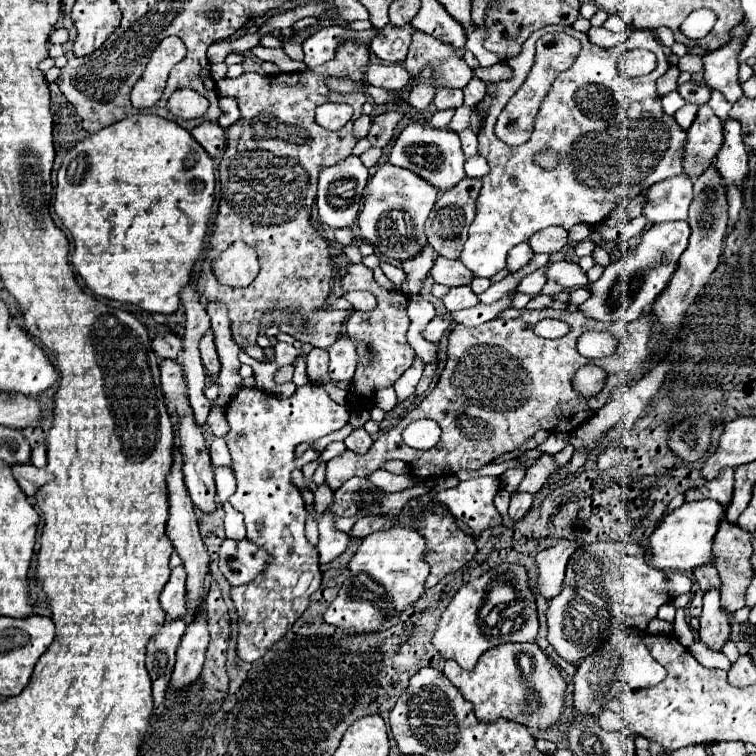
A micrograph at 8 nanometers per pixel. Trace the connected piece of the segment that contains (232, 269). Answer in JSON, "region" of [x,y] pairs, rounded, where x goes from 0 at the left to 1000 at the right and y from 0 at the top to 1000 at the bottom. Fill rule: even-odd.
{"region":[[[324,320],[303,325],[279,352],[288,372],[306,380],[329,378],[343,360],[340,336]]]}

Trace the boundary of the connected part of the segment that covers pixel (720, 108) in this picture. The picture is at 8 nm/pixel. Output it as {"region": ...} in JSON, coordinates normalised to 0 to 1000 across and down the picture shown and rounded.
{"region":[[[942,118],[940,128],[935,138],[954,159],[964,157],[964,146],[967,146],[968,138],[962,135],[954,122]]]}

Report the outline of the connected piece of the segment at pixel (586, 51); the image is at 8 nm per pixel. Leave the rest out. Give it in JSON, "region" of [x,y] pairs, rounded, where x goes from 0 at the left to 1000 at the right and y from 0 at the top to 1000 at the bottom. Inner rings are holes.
{"region":[[[721,34],[721,37],[710,40],[692,58],[689,71],[684,77],[671,79],[671,85],[676,87],[679,101],[673,106],[655,108],[655,116],[652,116],[655,130],[649,132],[649,138],[642,148],[636,172],[631,175],[634,204],[644,209],[649,225],[642,235],[636,235],[639,249],[636,249],[636,257],[631,265],[631,286],[620,302],[620,317],[615,320],[615,328],[610,336],[610,347],[620,357],[626,357],[628,365],[639,365],[639,368],[649,368],[652,362],[665,357],[671,333],[681,323],[697,320],[705,307],[710,307],[716,302],[726,302],[726,299],[745,299],[747,304],[755,304],[761,296],[790,299],[792,294],[798,294],[806,286],[806,280],[811,275],[829,270],[835,262],[851,257],[858,246],[864,246],[874,238],[882,238],[888,233],[898,233],[903,228],[901,209],[903,209],[906,183],[909,183],[909,175],[901,172],[901,167],[896,167],[893,156],[882,153],[874,146],[874,135],[866,124],[866,108],[872,101],[877,101],[885,93],[885,82],[882,82],[880,63],[872,58],[866,45],[858,40],[837,40],[835,48],[827,56],[821,56],[819,61],[792,63],[779,56],[776,45],[769,45],[769,42],[758,40],[755,34]],[[724,42],[750,42],[761,50],[766,50],[769,61],[771,61],[769,71],[763,74],[755,93],[742,95],[742,101],[737,101],[731,106],[724,127],[716,135],[710,153],[708,153],[702,183],[689,193],[671,193],[652,177],[652,167],[655,167],[660,151],[665,148],[665,143],[671,140],[673,130],[694,108],[694,103],[708,82],[708,56]],[[835,63],[856,63],[864,71],[869,71],[869,82],[872,82],[869,90],[851,103],[827,103],[816,93],[816,82],[819,82],[821,71]],[[721,196],[737,198],[747,209],[747,214],[742,214],[742,220],[737,220],[737,225],[724,228],[724,225],[716,225],[705,214],[705,204],[713,198],[721,198]]]}

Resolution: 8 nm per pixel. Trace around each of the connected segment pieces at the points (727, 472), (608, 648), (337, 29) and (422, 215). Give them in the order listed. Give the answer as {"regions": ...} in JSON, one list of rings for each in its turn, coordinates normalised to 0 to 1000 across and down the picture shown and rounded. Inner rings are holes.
{"regions":[[[[970,619],[954,622],[946,635],[935,638],[935,651],[938,651],[938,659],[962,669],[970,659]]],[[[824,831],[813,836],[790,865],[782,865],[782,870],[774,870],[763,881],[763,892],[758,894],[761,915],[758,915],[758,937],[769,947],[790,950],[795,937],[800,937],[811,923],[829,915],[843,915],[848,910],[861,910],[872,905],[880,897],[880,884],[864,873],[853,852],[848,849],[845,836],[832,836],[832,831]]],[[[433,34],[425,37],[422,42],[417,42],[414,48],[409,48],[401,56],[401,69],[403,69],[403,85],[409,90],[414,87],[425,87],[430,82],[435,82],[443,71],[443,63],[448,61],[448,56],[454,53],[478,53],[483,58],[491,56],[491,50],[501,45],[499,40],[480,40],[480,42],[470,42],[464,37],[451,37],[451,34]]],[[[507,217],[480,254],[480,278],[472,291],[480,315],[517,344],[533,347],[549,341],[565,325],[562,294],[578,259],[581,254],[560,235],[552,235],[552,230],[520,217]]]]}

